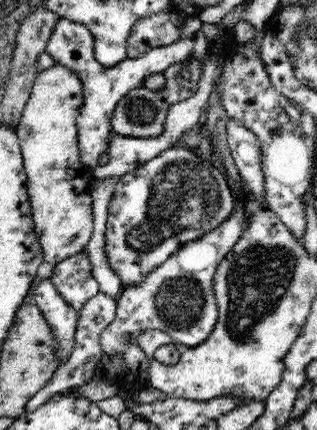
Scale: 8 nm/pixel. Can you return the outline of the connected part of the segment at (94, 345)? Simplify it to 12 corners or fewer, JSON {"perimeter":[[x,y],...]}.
{"perimeter":[[98,293],[81,309],[75,349],[24,411],[97,377],[100,332],[117,301]]}

